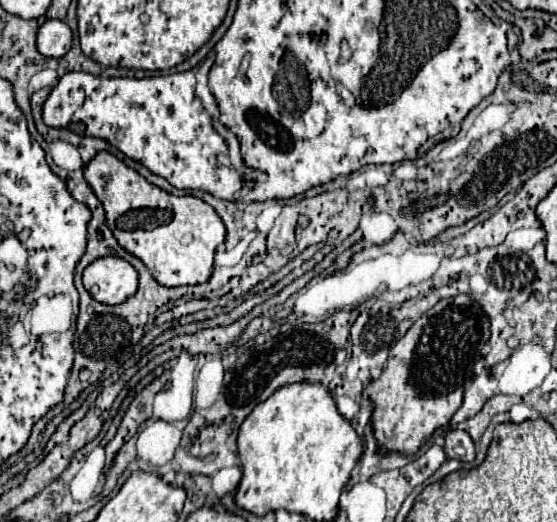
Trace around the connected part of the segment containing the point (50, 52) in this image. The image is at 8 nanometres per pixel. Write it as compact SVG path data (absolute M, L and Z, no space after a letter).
M46 20L38 30L36 46L46 58L62 58L72 46L72 32L62 20Z

